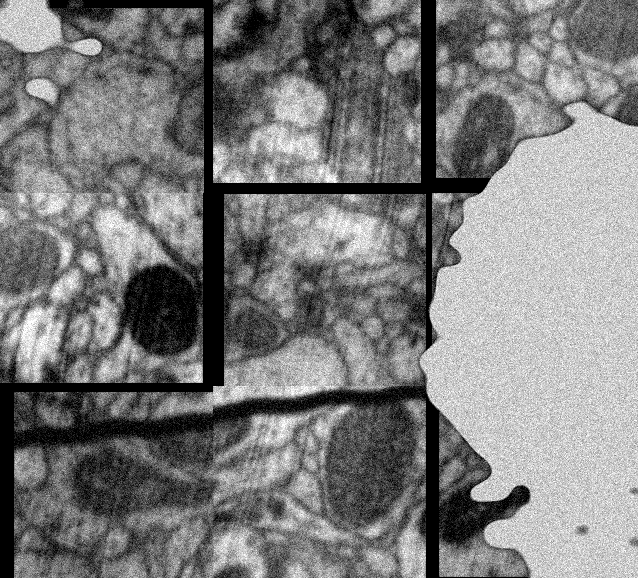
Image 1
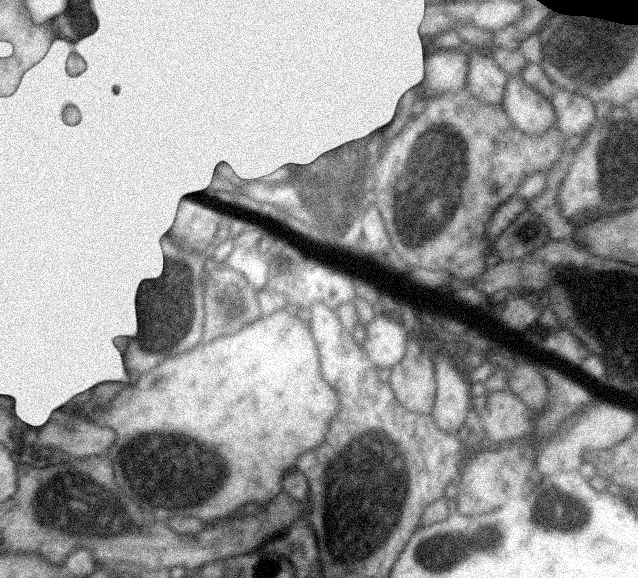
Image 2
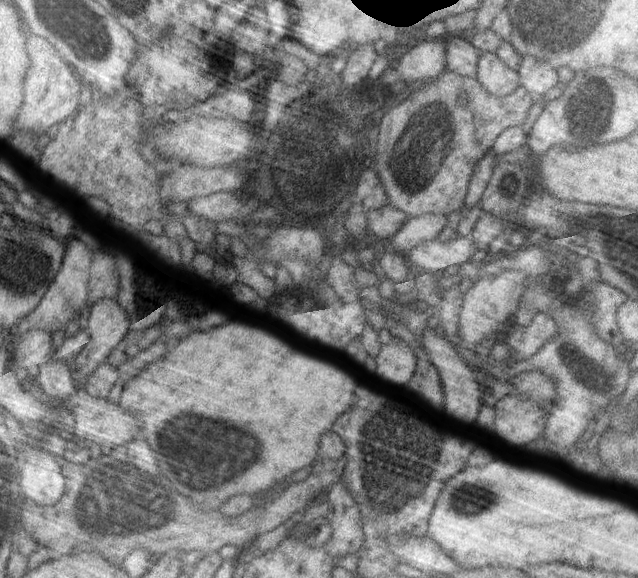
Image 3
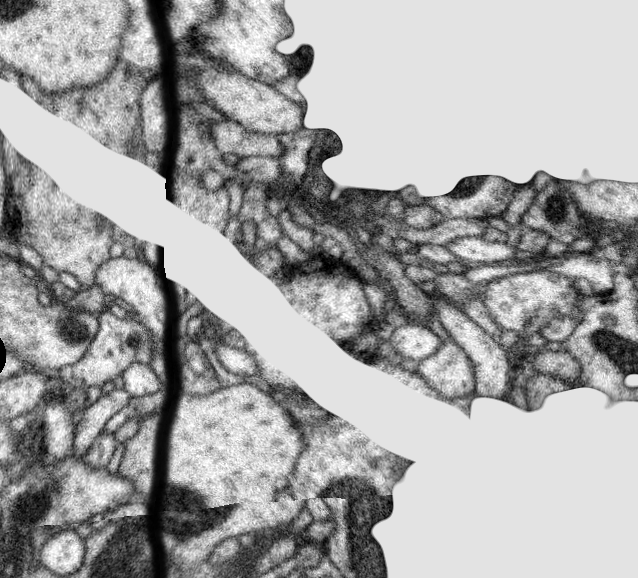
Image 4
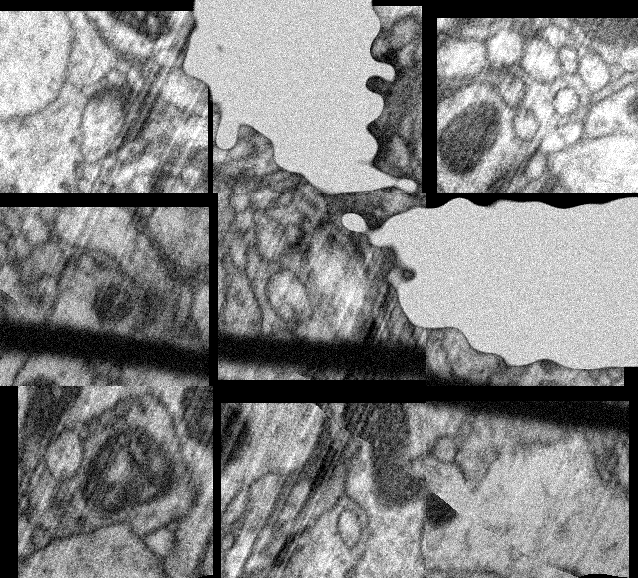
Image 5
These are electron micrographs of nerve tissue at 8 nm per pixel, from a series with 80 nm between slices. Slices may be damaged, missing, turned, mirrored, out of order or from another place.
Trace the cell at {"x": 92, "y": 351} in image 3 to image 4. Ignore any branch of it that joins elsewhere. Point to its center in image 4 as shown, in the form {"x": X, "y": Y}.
{"x": 93, "y": 420}

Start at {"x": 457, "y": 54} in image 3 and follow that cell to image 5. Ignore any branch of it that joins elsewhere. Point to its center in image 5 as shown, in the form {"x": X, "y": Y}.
{"x": 504, "y": 49}

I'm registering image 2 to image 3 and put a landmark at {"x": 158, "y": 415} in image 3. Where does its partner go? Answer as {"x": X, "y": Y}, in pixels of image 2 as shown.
{"x": 124, "y": 433}

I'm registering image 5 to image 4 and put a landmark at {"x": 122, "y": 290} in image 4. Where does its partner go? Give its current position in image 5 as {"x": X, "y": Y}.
{"x": 91, "y": 234}

